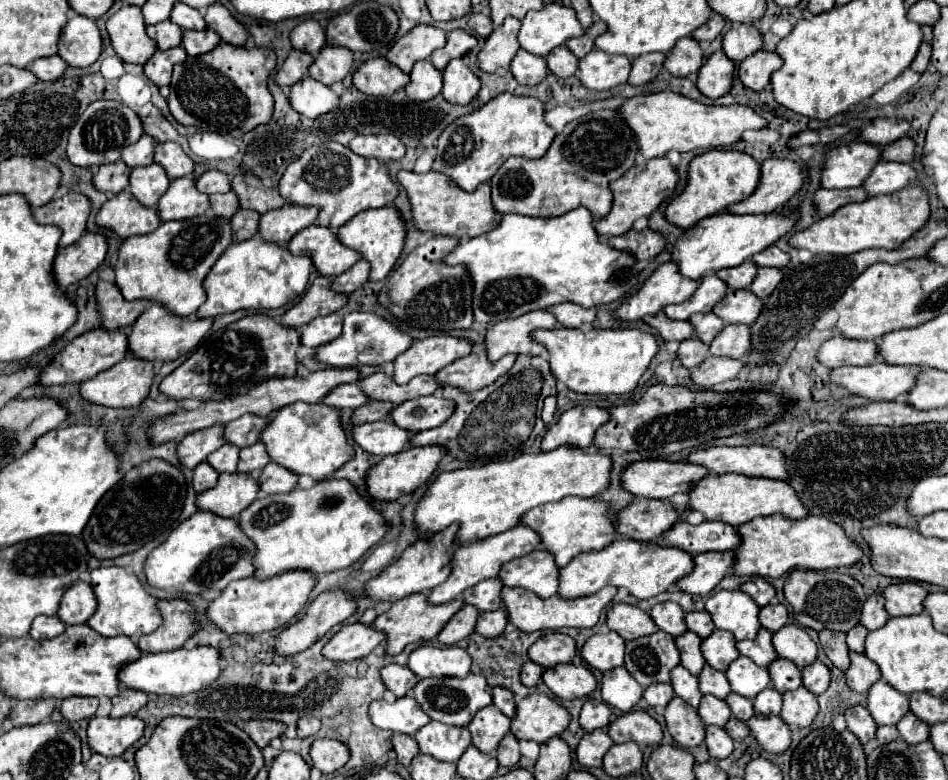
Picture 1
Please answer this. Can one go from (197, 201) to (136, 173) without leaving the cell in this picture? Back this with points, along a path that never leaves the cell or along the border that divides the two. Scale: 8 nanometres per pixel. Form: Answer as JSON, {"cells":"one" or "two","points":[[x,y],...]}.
{"cells":"two","points":[[156,208],[161,196],[169,189],[171,180]]}

